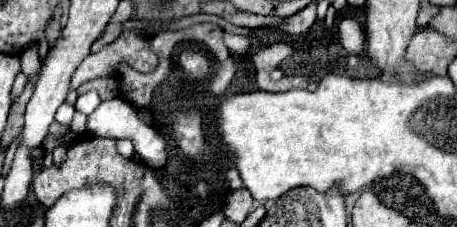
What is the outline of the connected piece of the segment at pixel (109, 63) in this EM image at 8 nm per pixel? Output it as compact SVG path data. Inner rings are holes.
M123 31L121 37L105 45L99 53L89 55L77 67L71 77L69 91L75 91L83 83L99 77L113 77L121 63L127 63L139 73L151 73L157 67L157 55L147 47L147 37L141 37L133 31Z

